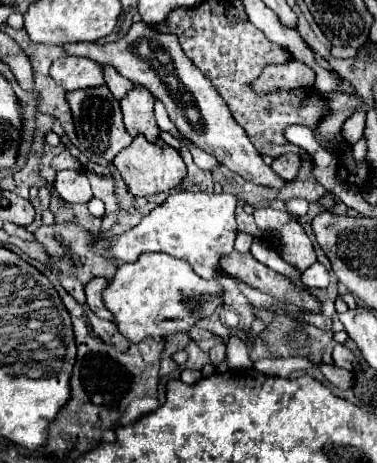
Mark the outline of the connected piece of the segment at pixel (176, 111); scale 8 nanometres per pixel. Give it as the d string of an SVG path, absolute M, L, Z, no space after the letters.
M134 23L130 31L114 43L64 45L64 49L68 55L90 57L100 65L112 63L122 77L130 79L132 83L144 85L148 91L152 91L156 99L160 99L166 105L170 119L176 123L178 131L186 139L190 139L192 143L214 155L222 165L238 173L242 179L272 189L282 189L286 185L286 181L262 161L262 155L256 151L252 141L248 141L244 129L234 121L220 93L216 93L216 87L208 81L208 77L200 73L200 69L196 69L196 65L192 65L186 53L180 49L180 43L174 35L154 33L150 25Z

